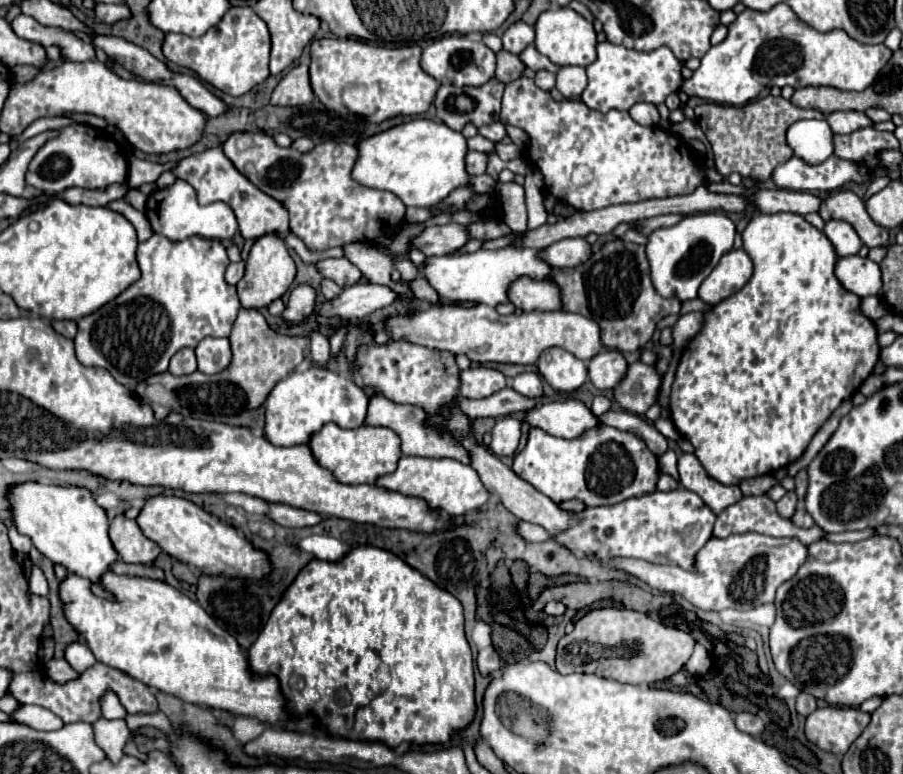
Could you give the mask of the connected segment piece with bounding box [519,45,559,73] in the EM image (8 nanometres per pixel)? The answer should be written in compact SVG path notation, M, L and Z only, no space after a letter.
M529 45L521 55L521 61L529 67L529 69L533 69L533 71L541 71L541 69L547 69L547 71L551 71L551 73L557 73L559 71L559 65L555 65L555 63L551 63L545 55L541 55L533 45Z

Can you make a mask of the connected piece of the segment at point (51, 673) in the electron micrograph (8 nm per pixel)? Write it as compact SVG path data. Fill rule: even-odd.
M51 659L49 663L45 663L45 673L53 683L59 683L59 685L79 677L79 673L65 659Z

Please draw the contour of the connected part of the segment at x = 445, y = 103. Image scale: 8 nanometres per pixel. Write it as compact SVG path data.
M491 79L481 87L453 87L441 85L435 97L437 117L455 131L461 131L467 123L475 127L497 121L501 111L503 83Z

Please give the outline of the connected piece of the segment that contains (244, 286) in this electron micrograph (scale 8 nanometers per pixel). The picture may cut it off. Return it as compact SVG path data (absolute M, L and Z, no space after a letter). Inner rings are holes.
M271 231L271 233L261 235L251 247L249 257L245 261L245 275L237 283L237 295L243 307L249 307L249 309L267 307L271 301L279 299L289 289L293 279L295 279L295 263L289 255L289 249L285 241L277 233Z

